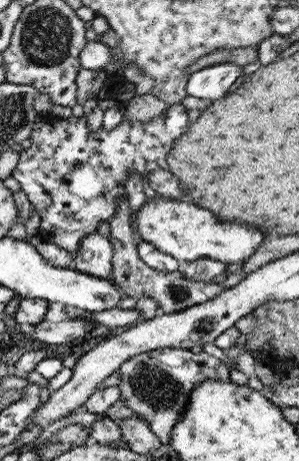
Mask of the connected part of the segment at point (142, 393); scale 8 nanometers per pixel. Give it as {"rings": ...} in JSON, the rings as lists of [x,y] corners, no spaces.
{"rings":[[[167,348],[140,353],[124,361],[118,373],[120,383],[117,386],[122,399],[134,413],[146,419],[150,429],[165,445],[170,444],[170,431],[186,411],[190,393],[196,385],[200,385],[206,379],[231,381],[228,367],[200,349]]]}

